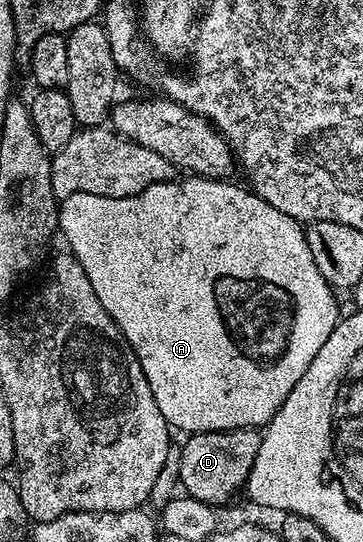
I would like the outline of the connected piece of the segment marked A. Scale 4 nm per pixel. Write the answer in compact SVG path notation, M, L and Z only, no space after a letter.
M201 177L201 214L185 214L177 206L177 198L161 198L161 206L137 206L137 194L127 196L129 206L119 204L121 222L129 222L129 214L137 214L137 222L153 222L153 238L161 238L161 230L169 230L169 246L185 246L185 254L169 254L169 262L147 262L147 264L125 264L127 274L147 274L153 278L153 296L137 294L137 302L108 300L109 314L116 320L117 326L125 334L137 353L141 367L151 384L155 402L159 410L169 421L170 427L186 430L186 435L207 433L208 430L235 430L245 427L264 428L277 415L278 410L296 389L304 374L308 373L316 356L327 344L339 321L337 298L329 287L327 279L321 275L317 262L313 259L313 250L305 239L305 230L300 221L284 214L271 204L264 202L252 189L232 186L229 180L214 180Z

